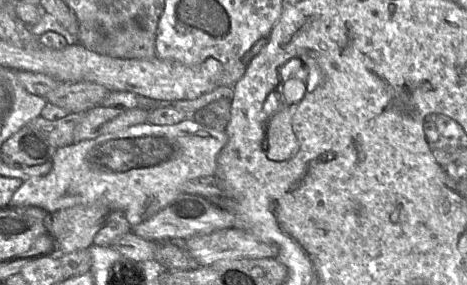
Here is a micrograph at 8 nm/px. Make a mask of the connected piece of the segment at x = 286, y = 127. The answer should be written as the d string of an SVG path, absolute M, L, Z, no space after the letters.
M288 105L269 120L263 148L270 160L285 161L298 152L299 143L293 131L292 118L292 108Z

